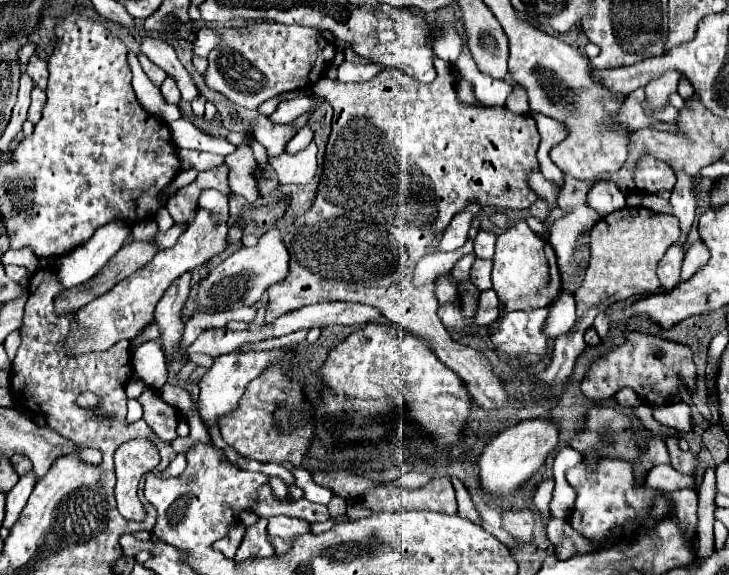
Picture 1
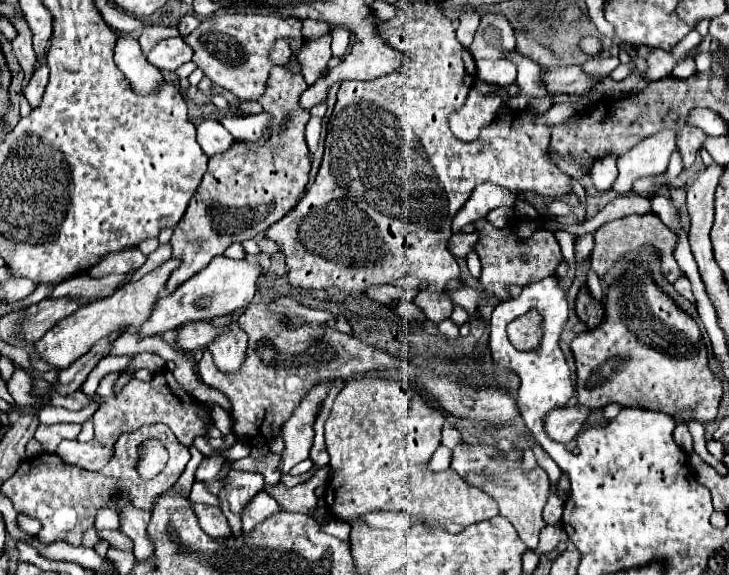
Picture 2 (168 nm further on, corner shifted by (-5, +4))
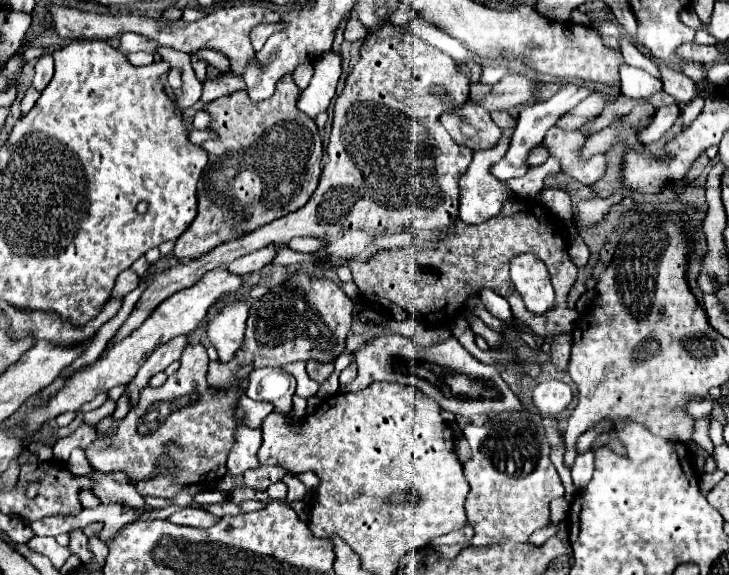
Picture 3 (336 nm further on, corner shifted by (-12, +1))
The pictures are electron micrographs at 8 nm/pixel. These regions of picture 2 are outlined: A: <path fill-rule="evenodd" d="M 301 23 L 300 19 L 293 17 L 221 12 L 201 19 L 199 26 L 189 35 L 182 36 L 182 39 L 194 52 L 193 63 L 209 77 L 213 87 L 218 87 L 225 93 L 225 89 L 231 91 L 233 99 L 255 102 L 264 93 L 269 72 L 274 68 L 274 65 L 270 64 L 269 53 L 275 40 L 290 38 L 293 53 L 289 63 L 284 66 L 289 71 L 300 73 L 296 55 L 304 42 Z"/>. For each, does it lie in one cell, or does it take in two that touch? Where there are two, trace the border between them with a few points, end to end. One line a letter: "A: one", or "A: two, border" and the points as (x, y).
A: one

